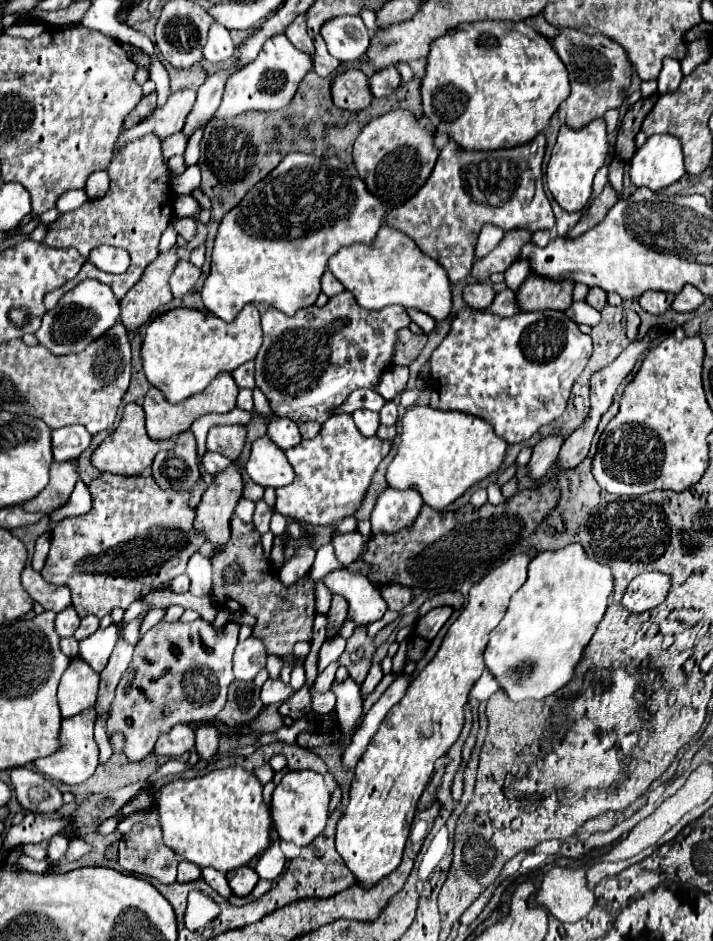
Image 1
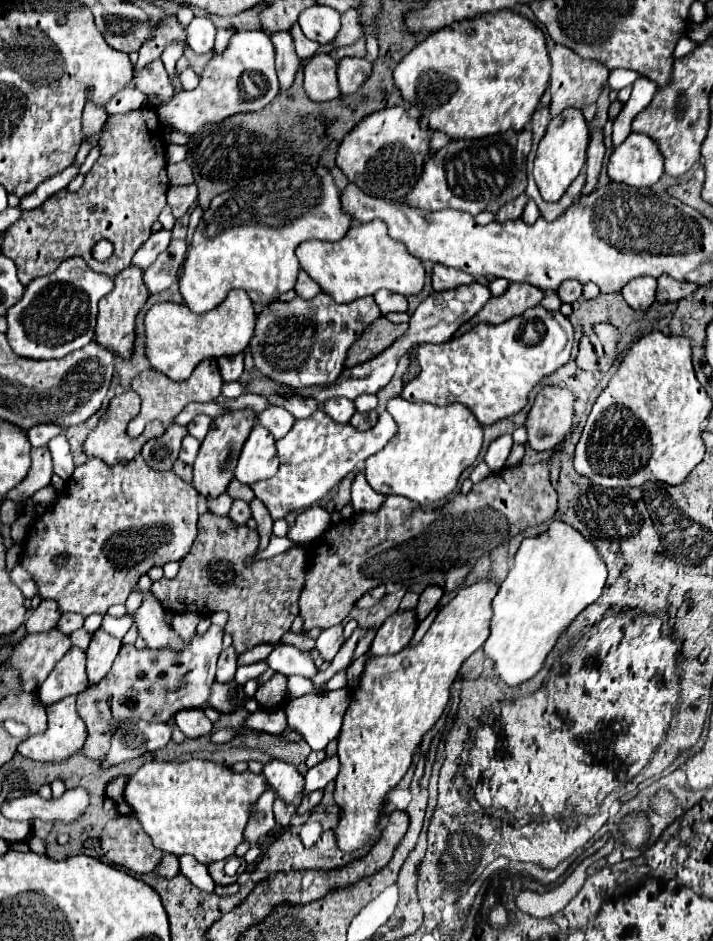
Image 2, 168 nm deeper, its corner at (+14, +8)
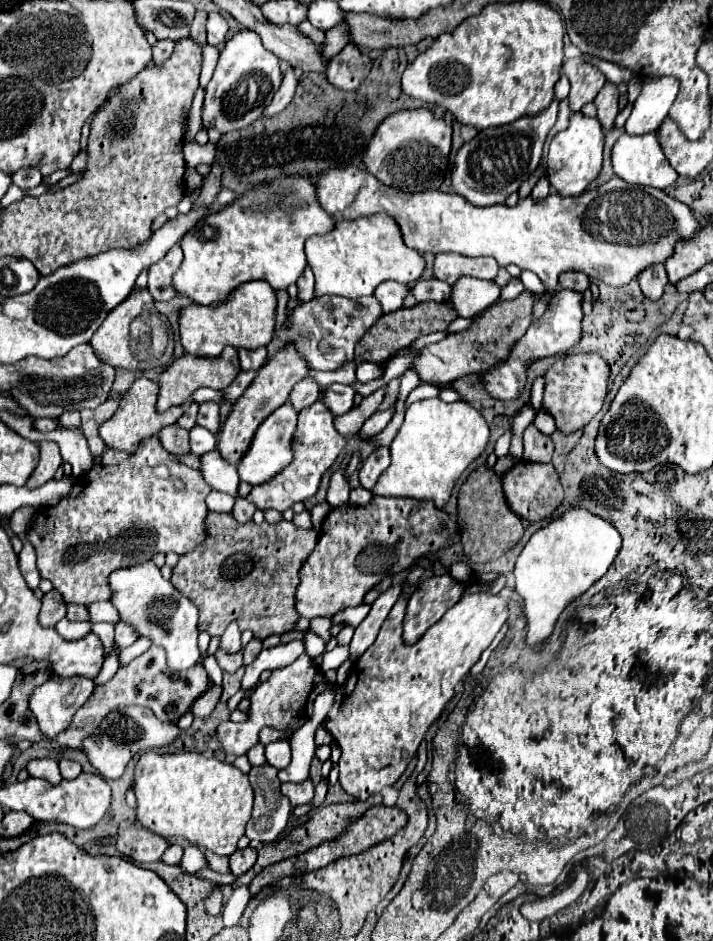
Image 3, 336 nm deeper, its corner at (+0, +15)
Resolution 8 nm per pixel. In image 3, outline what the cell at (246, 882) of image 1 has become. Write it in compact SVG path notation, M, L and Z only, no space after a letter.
M246 847L246 849L242 849L242 851L234 851L234 853L230 855L230 869L232 869L232 873L234 873L236 877L242 875L244 871L252 869L254 863L256 863L256 851L254 851L252 847Z

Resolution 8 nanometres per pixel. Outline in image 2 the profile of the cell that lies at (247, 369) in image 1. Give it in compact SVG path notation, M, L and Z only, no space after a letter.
M244 354L224 356L218 360L218 366L220 366L220 374L222 374L224 382L236 382L244 370Z

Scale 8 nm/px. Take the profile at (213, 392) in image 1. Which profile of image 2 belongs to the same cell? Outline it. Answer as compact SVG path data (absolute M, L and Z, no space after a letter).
M202 360L202 364L196 366L196 370L192 372L192 376L186 382L174 382L170 378L166 378L160 372L154 370L146 370L142 374L138 374L132 380L132 390L140 396L142 400L142 408L138 412L138 416L128 424L128 434L130 436L138 436L144 426L152 420L160 420L164 426L170 426L174 422L174 416L178 416L178 412L182 412L182 408L190 402L210 402L216 400L220 396L220 388L222 388L222 376L218 370L216 360Z

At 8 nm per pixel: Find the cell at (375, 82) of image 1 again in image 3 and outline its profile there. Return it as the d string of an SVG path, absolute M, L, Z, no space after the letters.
M348 43L336 57L328 61L326 77L338 89L354 91L366 79L370 67L372 61L366 55L362 55L356 45Z

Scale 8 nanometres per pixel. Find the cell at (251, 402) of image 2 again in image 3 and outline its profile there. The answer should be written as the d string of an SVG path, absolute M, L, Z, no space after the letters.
M198 389L198 393L196 395L192 395L190 397L194 403L202 403L202 401L216 401L218 403L218 393L216 393L216 389Z

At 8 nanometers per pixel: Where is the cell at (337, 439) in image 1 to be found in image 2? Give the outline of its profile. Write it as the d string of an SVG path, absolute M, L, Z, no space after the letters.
M316 410L306 420L296 420L292 430L276 442L280 470L274 478L252 484L256 498L260 498L270 510L272 518L286 518L294 510L306 510L318 504L336 488L342 478L362 464L368 456L376 454L396 434L396 422L388 412L380 414L376 426L366 432L358 432L350 424L338 424L326 416L324 410Z

